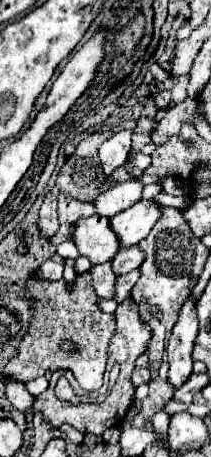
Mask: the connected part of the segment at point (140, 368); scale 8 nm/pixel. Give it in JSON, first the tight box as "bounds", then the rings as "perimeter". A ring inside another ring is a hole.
{"bounds":[132,353,150,387],"perimeter":[[[142,353],[138,359],[136,359],[136,365],[134,365],[134,371],[132,371],[132,383],[134,387],[138,387],[140,383],[148,383],[150,381],[150,365],[148,365],[148,355]]]}

